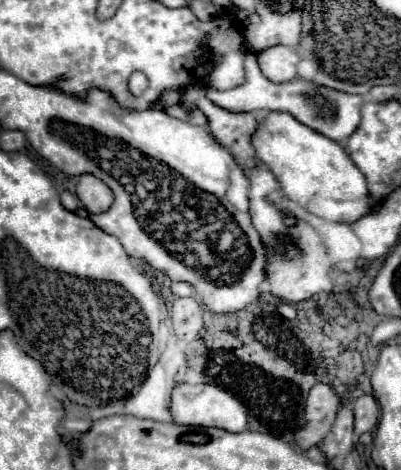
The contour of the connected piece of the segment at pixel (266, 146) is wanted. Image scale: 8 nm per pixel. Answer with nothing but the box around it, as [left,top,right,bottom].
[256,111,376,223]

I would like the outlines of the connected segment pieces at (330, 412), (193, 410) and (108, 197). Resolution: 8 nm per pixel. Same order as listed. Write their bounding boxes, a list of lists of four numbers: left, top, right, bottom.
[[296,383,340,451],[170,383,248,433],[76,175,114,213]]

